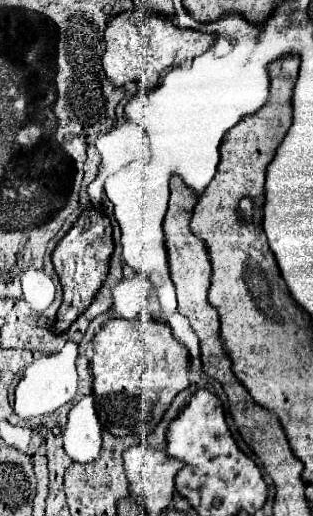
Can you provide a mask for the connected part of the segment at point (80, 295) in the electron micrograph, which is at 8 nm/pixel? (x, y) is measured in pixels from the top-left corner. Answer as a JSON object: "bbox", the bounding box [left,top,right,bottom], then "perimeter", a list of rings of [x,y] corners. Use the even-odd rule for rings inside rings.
{"bbox":[51,206,113,330],"perimeter":[[[91,206],[81,212],[75,226],[63,236],[63,240],[55,246],[51,258],[55,272],[63,286],[63,304],[57,312],[57,324],[55,330],[67,330],[71,322],[85,312],[85,308],[91,304],[95,292],[101,288],[103,280],[109,272],[109,256],[113,252],[113,236],[111,236],[111,222],[107,214]]]}

